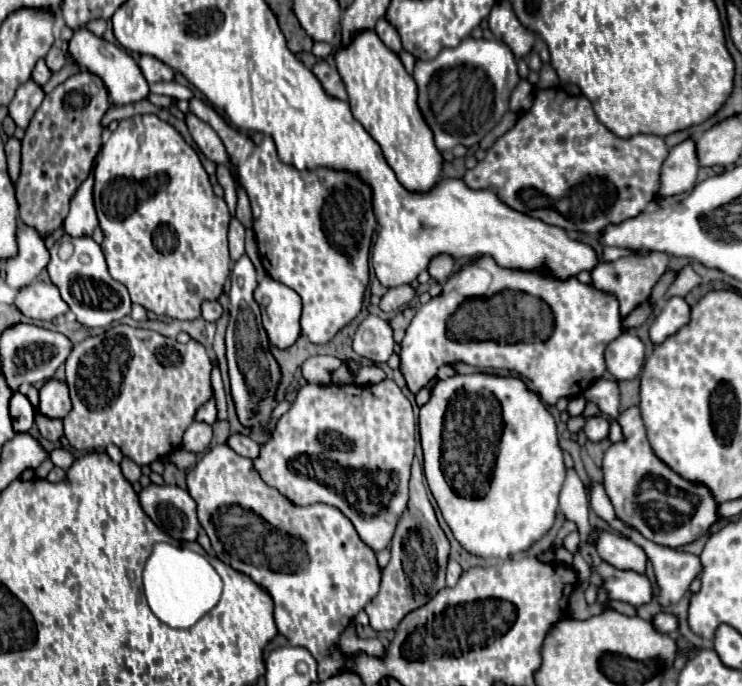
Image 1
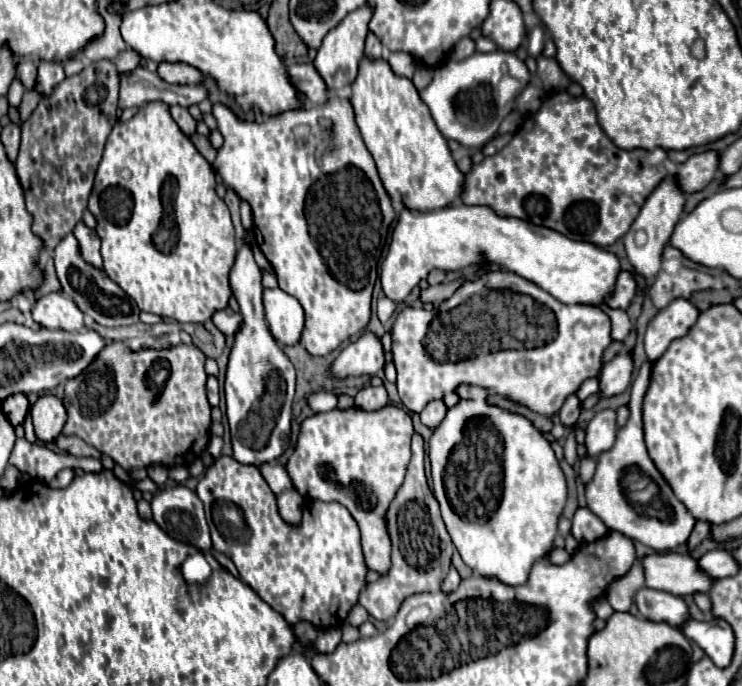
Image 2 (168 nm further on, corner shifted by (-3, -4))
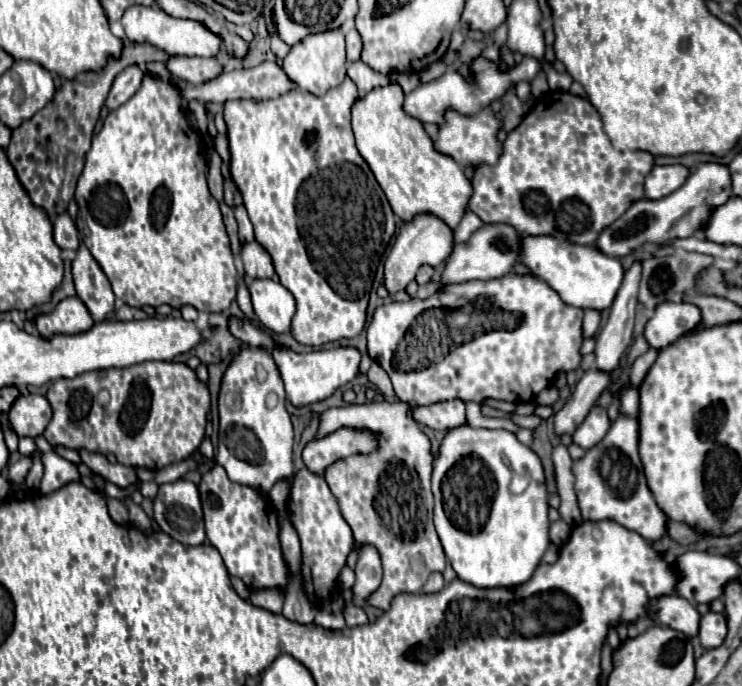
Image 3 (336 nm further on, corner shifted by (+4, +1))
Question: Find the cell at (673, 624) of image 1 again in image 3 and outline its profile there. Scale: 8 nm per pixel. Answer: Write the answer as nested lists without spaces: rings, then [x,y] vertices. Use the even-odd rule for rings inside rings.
[[[708,612],[700,620],[700,642],[704,648],[718,648],[726,638],[726,616],[718,612]]]

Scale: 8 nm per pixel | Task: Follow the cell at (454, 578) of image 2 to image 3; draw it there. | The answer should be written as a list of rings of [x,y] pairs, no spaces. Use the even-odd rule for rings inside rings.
[[[434,572],[434,574],[428,576],[422,592],[424,592],[424,594],[432,594],[432,592],[440,592],[442,588],[444,588],[444,578],[442,578],[440,572]]]

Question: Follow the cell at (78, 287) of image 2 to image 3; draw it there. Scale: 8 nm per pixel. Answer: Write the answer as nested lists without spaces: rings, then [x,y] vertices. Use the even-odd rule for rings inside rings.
[[[68,212],[60,214],[60,216],[54,220],[54,238],[56,238],[56,242],[58,242],[58,246],[60,246],[62,250],[74,248],[74,244],[80,244],[76,224],[74,224],[74,220],[70,218]]]

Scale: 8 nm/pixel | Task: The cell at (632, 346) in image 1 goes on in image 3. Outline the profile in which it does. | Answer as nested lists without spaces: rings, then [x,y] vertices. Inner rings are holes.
[[[596,370],[584,372],[584,376],[576,382],[570,400],[552,416],[554,432],[558,436],[574,434],[574,430],[582,424],[582,420],[590,412],[590,408],[596,404],[598,396],[606,388],[606,384],[608,384],[606,372],[596,372]]]

